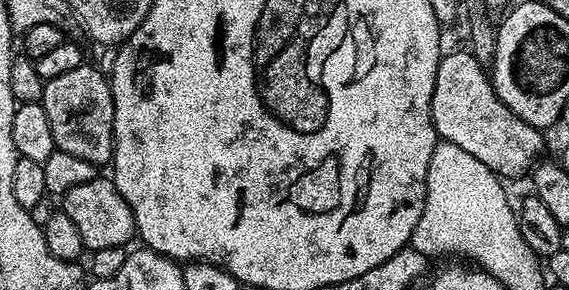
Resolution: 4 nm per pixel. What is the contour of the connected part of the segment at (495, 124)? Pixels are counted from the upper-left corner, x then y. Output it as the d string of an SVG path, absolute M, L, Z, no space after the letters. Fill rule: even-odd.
M471 51L445 52L441 56L432 96L432 122L440 141L462 147L462 151L486 163L501 179L520 177L524 172L525 176L541 160L545 134L502 103L491 76Z

